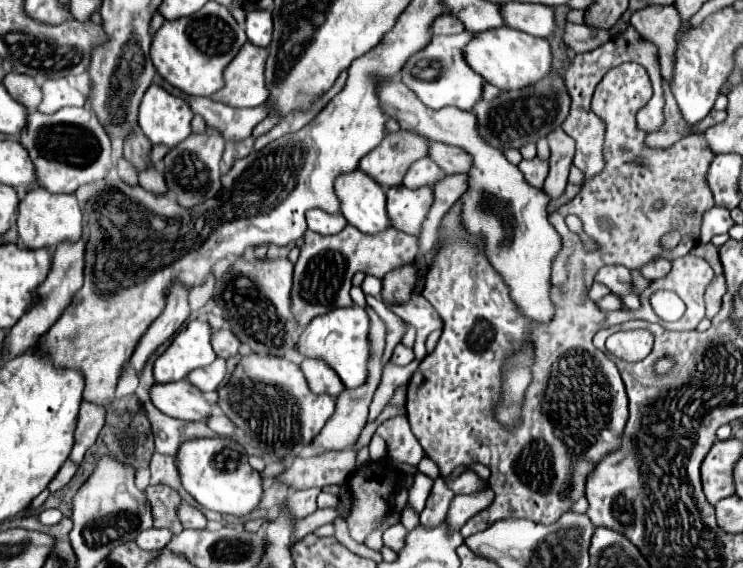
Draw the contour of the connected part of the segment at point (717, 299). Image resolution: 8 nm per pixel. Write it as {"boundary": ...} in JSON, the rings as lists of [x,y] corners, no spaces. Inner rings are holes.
{"boundary":[[[714,276],[710,286],[706,288],[704,300],[706,300],[706,318],[712,318],[722,304],[722,296],[726,294],[726,280],[724,276]]]}

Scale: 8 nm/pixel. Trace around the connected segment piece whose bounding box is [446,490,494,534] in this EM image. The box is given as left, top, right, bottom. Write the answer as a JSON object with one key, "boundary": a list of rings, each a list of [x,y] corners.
{"boundary":[[[486,490],[486,492],[476,492],[476,494],[468,494],[468,496],[462,496],[462,494],[456,494],[450,502],[450,508],[448,508],[448,514],[446,514],[446,524],[448,524],[448,532],[456,532],[460,530],[474,514],[482,512],[484,508],[488,508],[492,504],[492,490]]]}

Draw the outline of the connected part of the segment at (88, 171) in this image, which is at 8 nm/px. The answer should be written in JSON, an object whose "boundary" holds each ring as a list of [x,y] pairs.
{"boundary":[[[62,108],[56,114],[30,112],[20,134],[20,144],[28,150],[36,168],[36,184],[52,194],[70,194],[78,186],[102,180],[112,168],[110,138],[98,124],[92,108]]]}

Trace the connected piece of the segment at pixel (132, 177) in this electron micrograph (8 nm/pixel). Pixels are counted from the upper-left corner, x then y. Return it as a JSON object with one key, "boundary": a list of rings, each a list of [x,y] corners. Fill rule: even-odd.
{"boundary":[[[124,158],[118,160],[118,176],[120,176],[120,180],[126,182],[128,186],[138,186],[138,172],[136,172],[134,166],[132,166],[128,160],[124,160]]]}

